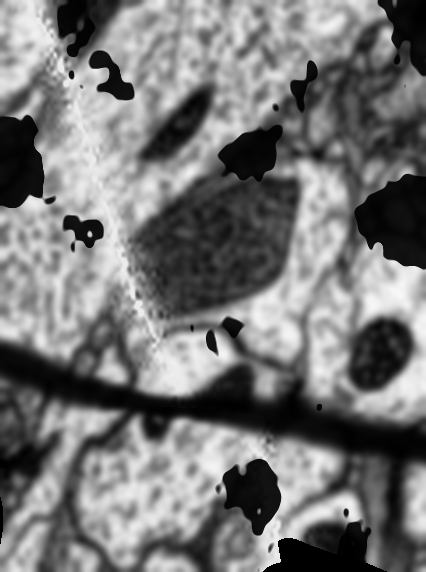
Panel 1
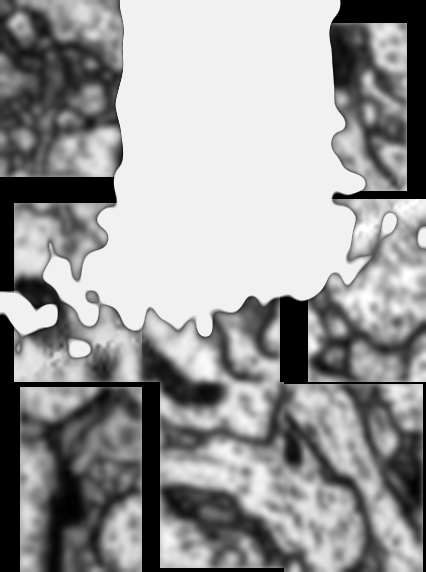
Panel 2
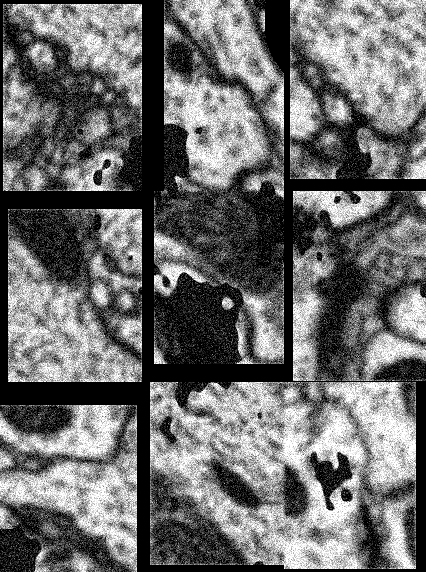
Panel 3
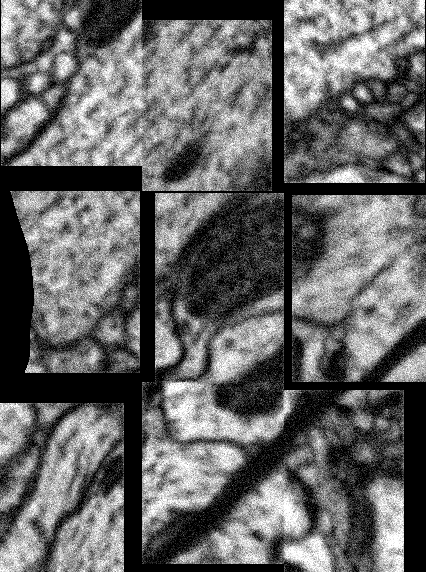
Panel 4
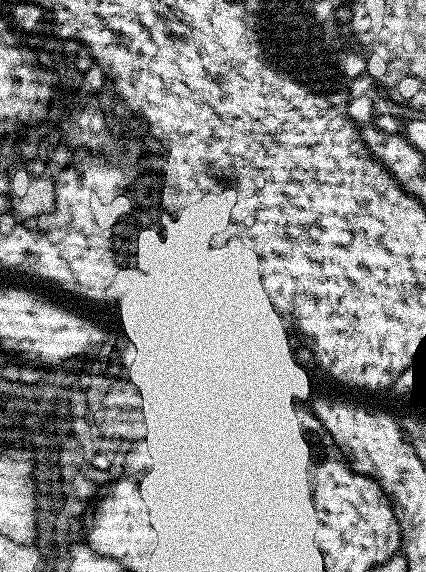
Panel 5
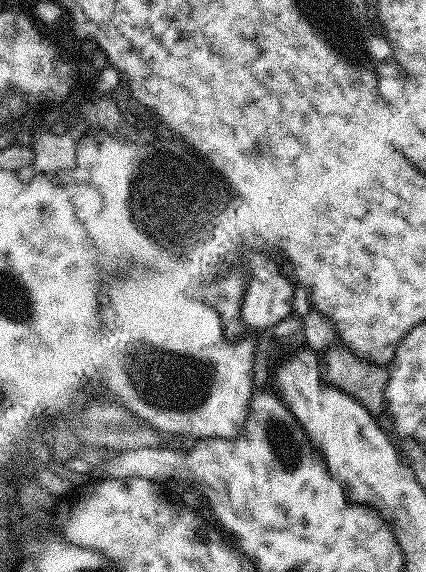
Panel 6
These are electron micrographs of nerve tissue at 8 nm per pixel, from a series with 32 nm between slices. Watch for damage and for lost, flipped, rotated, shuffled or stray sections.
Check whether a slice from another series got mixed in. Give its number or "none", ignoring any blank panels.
none

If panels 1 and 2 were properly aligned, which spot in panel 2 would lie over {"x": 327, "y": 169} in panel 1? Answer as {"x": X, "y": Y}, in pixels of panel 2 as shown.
{"x": 76, "y": 133}

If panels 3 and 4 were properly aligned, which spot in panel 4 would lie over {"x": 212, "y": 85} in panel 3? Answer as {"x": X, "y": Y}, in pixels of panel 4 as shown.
{"x": 85, "y": 509}

